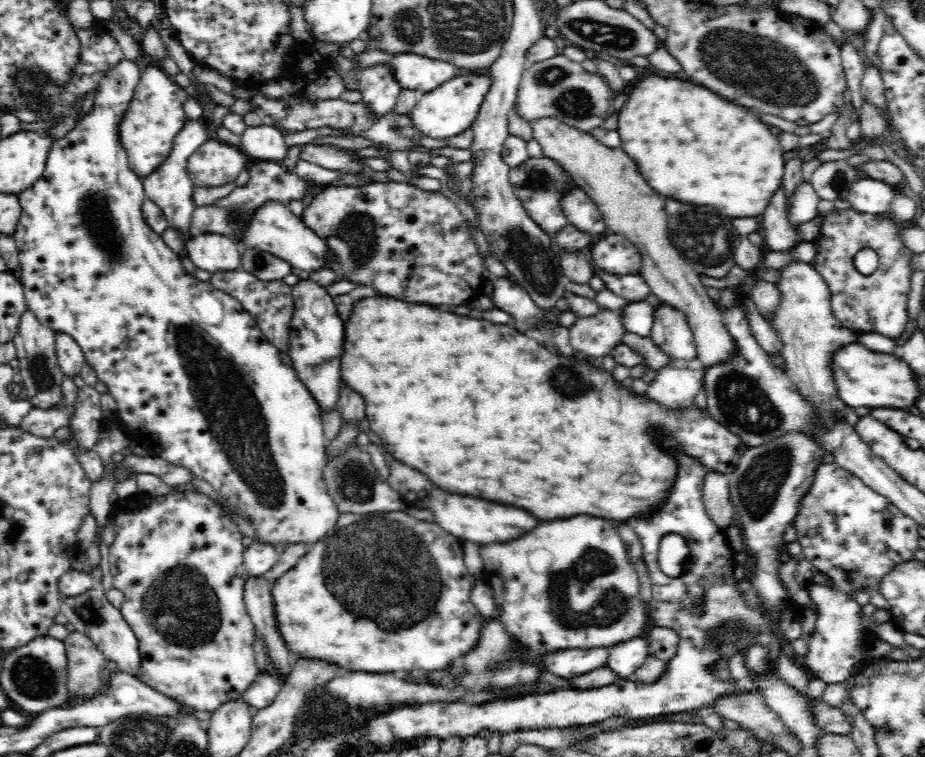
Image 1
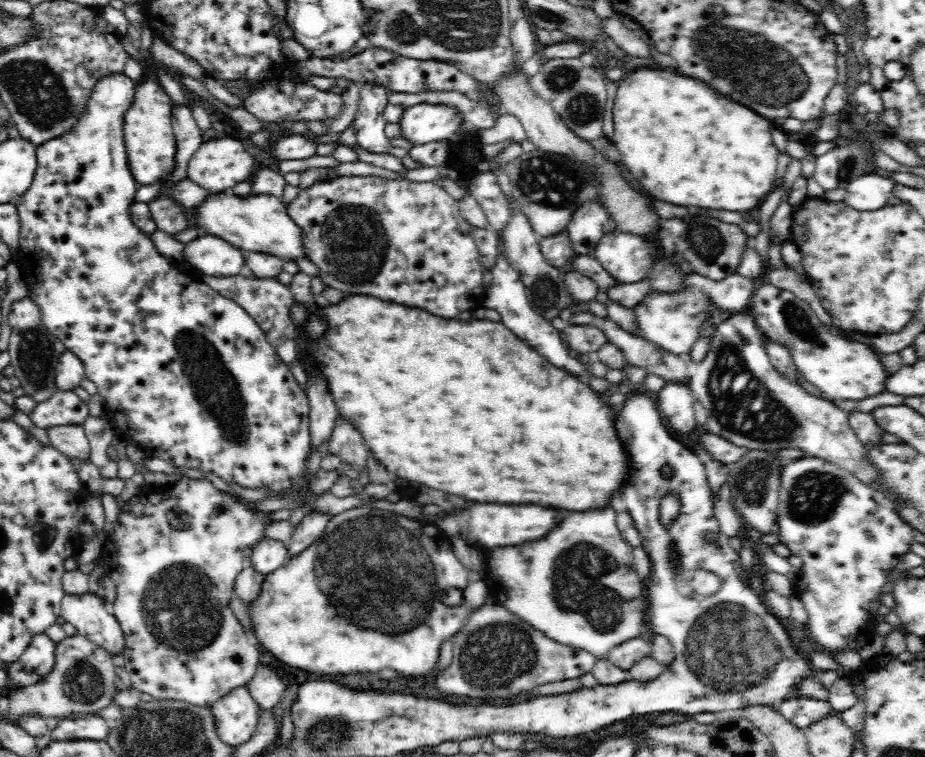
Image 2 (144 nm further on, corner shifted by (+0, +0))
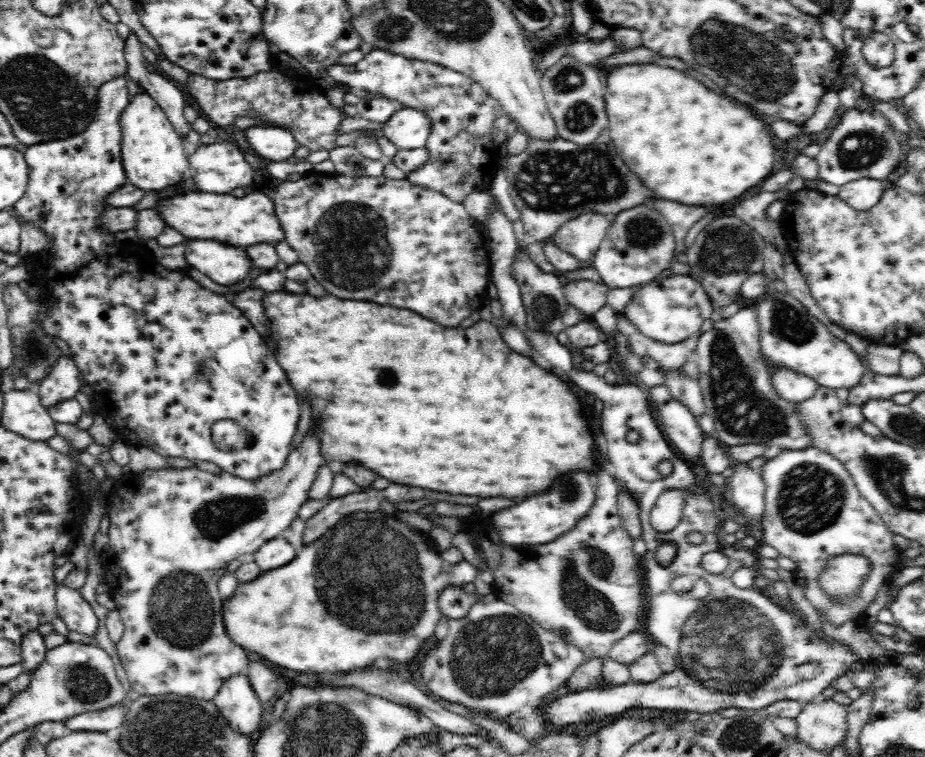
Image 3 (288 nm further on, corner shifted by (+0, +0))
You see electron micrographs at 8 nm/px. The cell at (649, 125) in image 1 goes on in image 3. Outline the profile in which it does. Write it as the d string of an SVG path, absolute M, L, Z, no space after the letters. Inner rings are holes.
M622 64L622 66L612 66L606 74L606 112L608 112L608 132L616 144L616 148L620 150L620 156L626 160L626 164L630 164L632 172L638 172L638 176L646 182L648 188L654 190L654 194L664 196L668 200L678 200L684 204L722 204L722 202L730 202L736 196L742 196L746 190L754 188L756 184L760 184L770 172L772 172L772 164L774 164L774 144L772 144L772 136L770 136L770 128L766 128L768 124L758 122L744 106L722 98L720 94L716 94L714 90L706 88L702 82L698 82L696 78L688 76L686 72L678 72L674 68L666 68L660 64Z

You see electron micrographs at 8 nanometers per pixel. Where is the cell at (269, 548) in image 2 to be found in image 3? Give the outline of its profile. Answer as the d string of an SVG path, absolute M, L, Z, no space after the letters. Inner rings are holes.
M274 538L266 542L252 558L258 562L258 566L264 572L270 572L290 564L296 556L298 556L298 548L294 548L286 538Z

